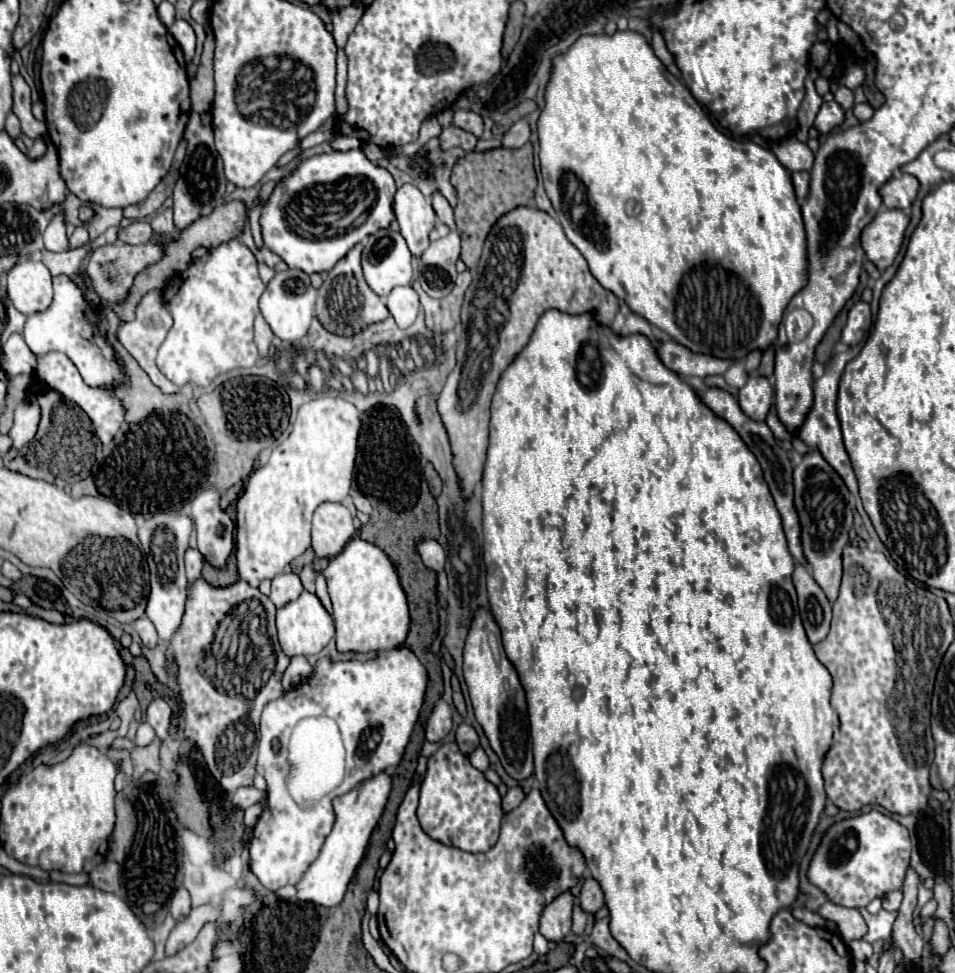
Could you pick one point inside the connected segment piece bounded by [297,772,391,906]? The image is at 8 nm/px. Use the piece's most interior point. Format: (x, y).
(356, 813)

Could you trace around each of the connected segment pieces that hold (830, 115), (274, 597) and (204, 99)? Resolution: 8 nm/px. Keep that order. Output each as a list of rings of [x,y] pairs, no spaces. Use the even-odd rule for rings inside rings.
[[[829,100],[829,102],[823,102],[823,106],[817,114],[817,120],[815,120],[815,128],[819,134],[827,134],[843,122],[845,122],[843,108],[835,100]]]
[[[287,570],[287,572],[277,574],[277,576],[273,578],[269,598],[271,598],[271,602],[273,602],[277,608],[281,608],[281,606],[285,606],[287,602],[299,598],[301,592],[303,592],[303,584],[301,584],[299,576]]]
[[[209,34],[203,46],[201,64],[197,68],[195,80],[191,82],[191,110],[199,114],[211,110],[211,102],[213,102],[213,48],[215,48],[215,40]]]

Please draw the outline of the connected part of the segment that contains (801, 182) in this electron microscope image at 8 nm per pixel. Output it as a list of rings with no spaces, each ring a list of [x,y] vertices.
[[[793,172],[793,174],[791,174],[791,180],[793,180],[793,186],[795,186],[797,198],[807,198],[809,182],[811,182],[809,172]]]

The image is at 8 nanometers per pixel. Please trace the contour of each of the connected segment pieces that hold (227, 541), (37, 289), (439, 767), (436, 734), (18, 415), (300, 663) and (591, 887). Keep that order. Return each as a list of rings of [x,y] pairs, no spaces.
[[[203,490],[191,506],[197,524],[197,548],[213,566],[223,568],[233,550],[235,522],[219,508],[219,492]]]
[[[21,260],[7,274],[7,292],[13,306],[31,316],[45,312],[53,300],[49,268],[41,260]]]
[[[447,742],[427,760],[417,818],[423,832],[445,846],[455,846],[465,852],[487,852],[499,838],[499,822],[503,818],[501,796],[483,778],[483,772],[475,770],[469,758],[459,752],[457,744]]]
[[[439,700],[425,724],[425,736],[429,742],[439,742],[451,732],[451,708],[445,700]]]
[[[23,400],[15,410],[13,428],[9,432],[13,446],[15,448],[25,446],[35,436],[37,424],[39,424],[39,404],[31,400]]]
[[[295,656],[291,658],[291,664],[283,672],[283,688],[297,688],[299,684],[305,684],[309,680],[309,674],[313,672],[313,666],[307,662],[305,656]]]
[[[587,878],[583,882],[581,894],[579,894],[579,904],[581,904],[583,912],[591,912],[591,914],[603,906],[603,892],[593,878]]]

